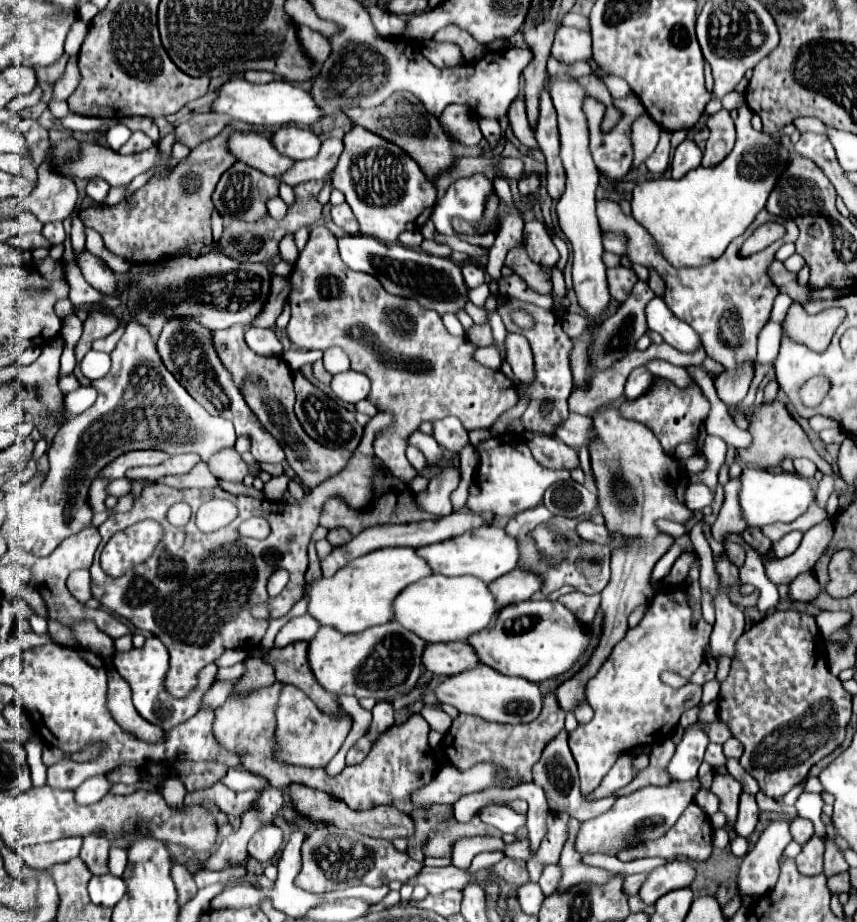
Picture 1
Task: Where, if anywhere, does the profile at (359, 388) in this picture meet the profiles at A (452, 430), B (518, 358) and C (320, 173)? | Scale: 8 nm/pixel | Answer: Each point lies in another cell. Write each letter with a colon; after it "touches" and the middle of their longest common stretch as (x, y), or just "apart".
A: apart
B: apart
C: apart

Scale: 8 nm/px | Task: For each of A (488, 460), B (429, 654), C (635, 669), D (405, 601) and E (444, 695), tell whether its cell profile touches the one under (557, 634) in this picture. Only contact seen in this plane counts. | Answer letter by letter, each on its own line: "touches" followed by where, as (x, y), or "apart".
A: apart
B: touches (473, 651)
C: apart
D: touches (482, 627)
E: touches (507, 675)

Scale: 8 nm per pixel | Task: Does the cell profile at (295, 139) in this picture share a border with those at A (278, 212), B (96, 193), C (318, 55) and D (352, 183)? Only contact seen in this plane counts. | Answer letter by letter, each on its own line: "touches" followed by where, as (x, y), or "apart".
A: apart
B: apart
C: apart
D: apart

